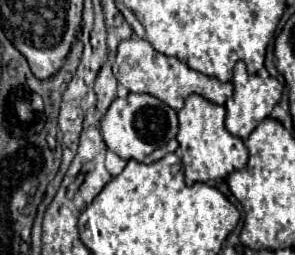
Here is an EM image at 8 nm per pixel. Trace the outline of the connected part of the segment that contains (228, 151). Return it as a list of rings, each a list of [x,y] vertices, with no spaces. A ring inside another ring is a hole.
[[[190,95],[184,107],[178,111],[178,143],[180,143],[180,157],[184,163],[186,185],[194,183],[208,183],[216,179],[228,177],[232,171],[240,171],[246,167],[248,149],[240,137],[234,137],[224,127],[226,109],[222,105],[214,105],[200,95]]]

